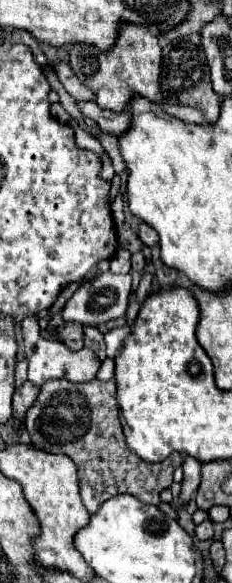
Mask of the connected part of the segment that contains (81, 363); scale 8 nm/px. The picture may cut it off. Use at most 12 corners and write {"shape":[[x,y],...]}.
{"shape":[[37,319],[21,323],[27,381],[89,383],[101,361],[83,347],[43,339]]}

